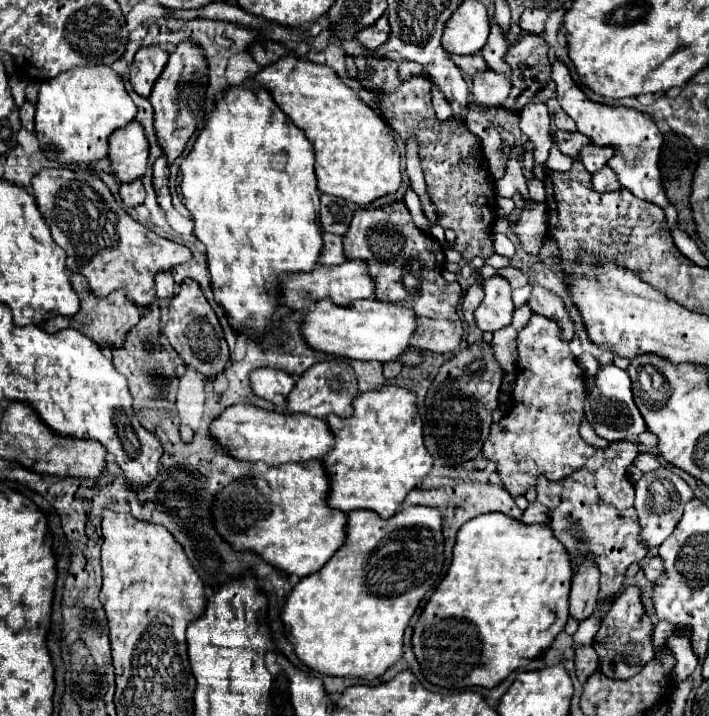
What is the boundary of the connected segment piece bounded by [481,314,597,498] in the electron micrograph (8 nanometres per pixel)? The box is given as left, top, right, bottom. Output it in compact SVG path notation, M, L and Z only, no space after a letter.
M531 314L527 326L517 336L517 380L511 392L511 404L505 418L491 424L489 438L483 444L481 456L497 464L497 474L501 478L501 484L507 488L507 492L517 498L525 494L531 486L535 486L535 480L539 476L545 476L551 482L563 480L571 472L583 468L589 456L597 450L595 446L587 444L581 434L579 426L583 420L583 402L585 402L585 372L579 368L577 360L569 352L569 344L559 338L559 326L539 314Z

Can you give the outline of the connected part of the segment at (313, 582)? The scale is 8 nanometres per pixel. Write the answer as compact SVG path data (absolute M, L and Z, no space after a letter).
M409 506L383 520L375 512L353 510L347 514L347 520L347 540L321 570L295 584L283 606L281 622L297 658L311 670L341 678L375 678L401 660L403 634L409 618L415 614L423 596L443 578L441 512L427 506Z

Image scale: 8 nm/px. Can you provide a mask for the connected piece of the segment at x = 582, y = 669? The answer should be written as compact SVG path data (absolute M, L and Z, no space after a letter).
M583 646L583 648L575 648L575 668L577 668L577 678L581 684L585 684L585 680L599 668L597 662L597 654L591 646Z

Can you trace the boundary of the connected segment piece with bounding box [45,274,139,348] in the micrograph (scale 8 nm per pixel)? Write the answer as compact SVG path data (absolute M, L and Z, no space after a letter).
M71 274L71 284L73 284L73 290L77 292L79 300L81 300L81 310L77 316L73 318L65 318L65 316L55 316L53 318L53 324L51 326L51 320L47 320L45 324L45 332L49 334L55 334L63 328L73 328L73 330L79 330L81 334L89 336L91 340L95 340L99 346L109 346L109 348L121 348L123 346L123 340L125 340L125 332L129 332L129 328L133 328L137 322L139 322L139 310L133 302L127 302L123 298L123 290L107 296L107 298L95 298L91 292L89 292L89 286L87 286L87 280L83 280L81 274Z

